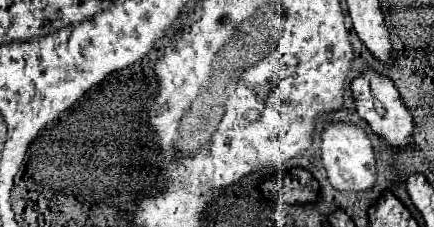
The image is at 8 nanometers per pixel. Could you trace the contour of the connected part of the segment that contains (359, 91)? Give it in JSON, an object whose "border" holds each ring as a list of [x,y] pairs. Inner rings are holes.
{"border":[[[364,68],[352,82],[350,82],[350,90],[352,90],[352,98],[356,102],[358,114],[372,126],[372,130],[376,134],[380,134],[384,138],[384,142],[388,146],[392,146],[394,150],[410,144],[410,136],[412,136],[412,116],[408,114],[408,110],[404,108],[400,94],[394,86],[394,82],[372,70],[372,68]]]}

